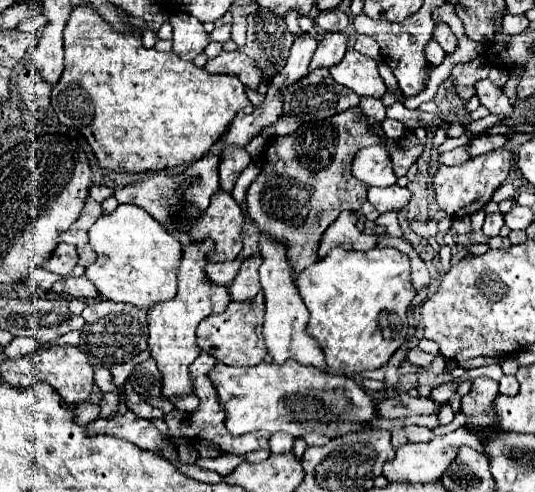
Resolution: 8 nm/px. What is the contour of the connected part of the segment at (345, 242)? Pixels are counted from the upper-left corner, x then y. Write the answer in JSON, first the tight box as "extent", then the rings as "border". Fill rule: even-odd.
{"extent":[319,212,377,258],"border":[[[341,212],[321,238],[319,258],[325,258],[325,254],[329,254],[329,250],[335,246],[343,250],[371,250],[377,246],[377,236],[369,236],[357,230],[355,212]]]}

